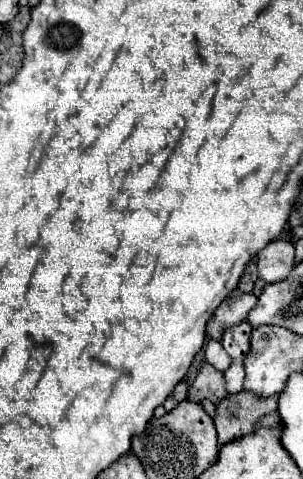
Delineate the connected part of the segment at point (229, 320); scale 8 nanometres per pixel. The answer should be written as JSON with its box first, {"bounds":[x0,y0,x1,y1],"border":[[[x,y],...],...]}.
{"bounds":[208,293,256,341],"border":[[[242,293],[242,297],[236,295],[228,297],[208,323],[208,337],[222,341],[224,331],[234,325],[240,325],[254,309],[254,305],[256,305],[256,297],[252,293]]]}

